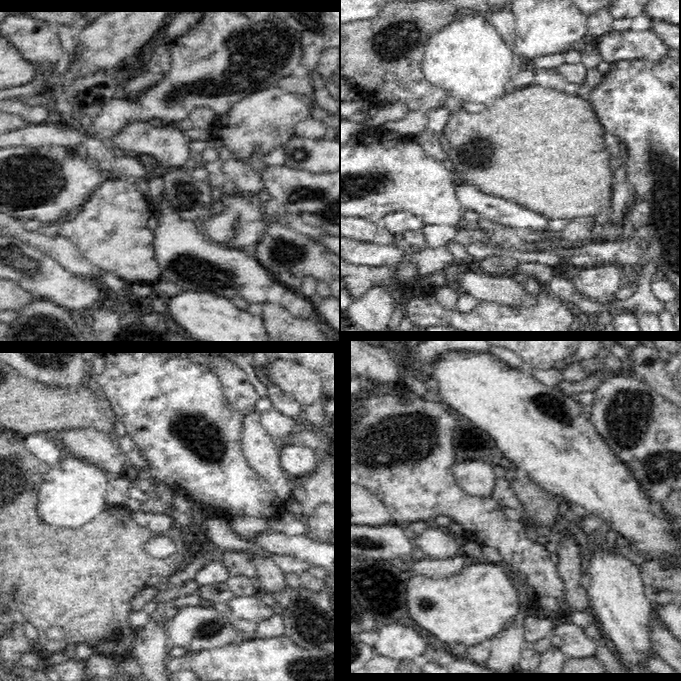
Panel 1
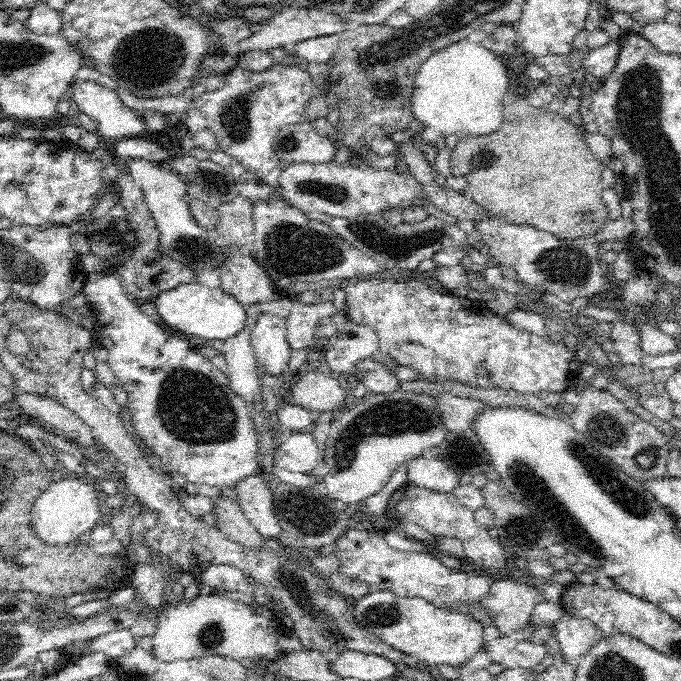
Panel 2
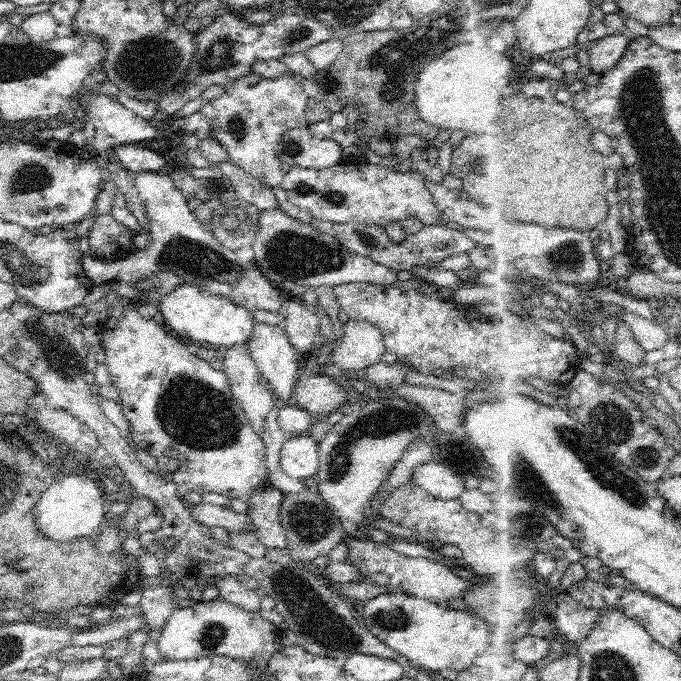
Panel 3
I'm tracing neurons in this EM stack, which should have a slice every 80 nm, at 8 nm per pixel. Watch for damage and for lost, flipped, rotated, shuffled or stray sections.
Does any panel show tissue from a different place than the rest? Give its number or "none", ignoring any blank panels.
none

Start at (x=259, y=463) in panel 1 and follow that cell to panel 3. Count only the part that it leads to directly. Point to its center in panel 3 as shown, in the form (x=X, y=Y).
(x=258, y=402)

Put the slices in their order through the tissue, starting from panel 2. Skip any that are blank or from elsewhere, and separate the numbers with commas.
2, 3, 1

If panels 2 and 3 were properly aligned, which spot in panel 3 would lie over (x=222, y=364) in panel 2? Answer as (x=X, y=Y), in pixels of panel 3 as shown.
(x=222, y=369)

